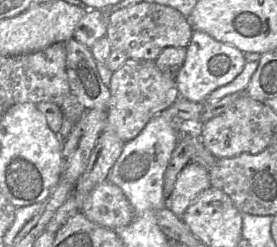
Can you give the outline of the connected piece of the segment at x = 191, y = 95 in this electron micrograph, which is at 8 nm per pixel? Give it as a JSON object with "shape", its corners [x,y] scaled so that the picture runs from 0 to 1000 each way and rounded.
{"shape":[[[697,121],[664,255],[632,320],[650,393],[690,413],[736,413],[769,368],[845,324],[884,255],[881,215],[852,190],[783,166],[733,126]]]}

